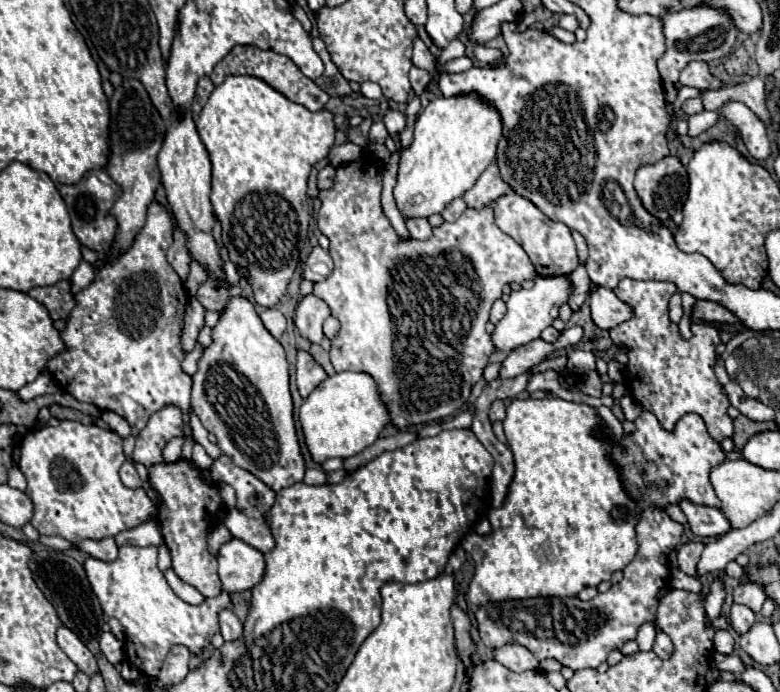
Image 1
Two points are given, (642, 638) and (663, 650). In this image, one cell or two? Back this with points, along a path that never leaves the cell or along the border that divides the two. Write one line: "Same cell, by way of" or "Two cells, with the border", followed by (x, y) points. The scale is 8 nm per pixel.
Two cells, with the border (653, 649), (656, 637), (656, 628)

